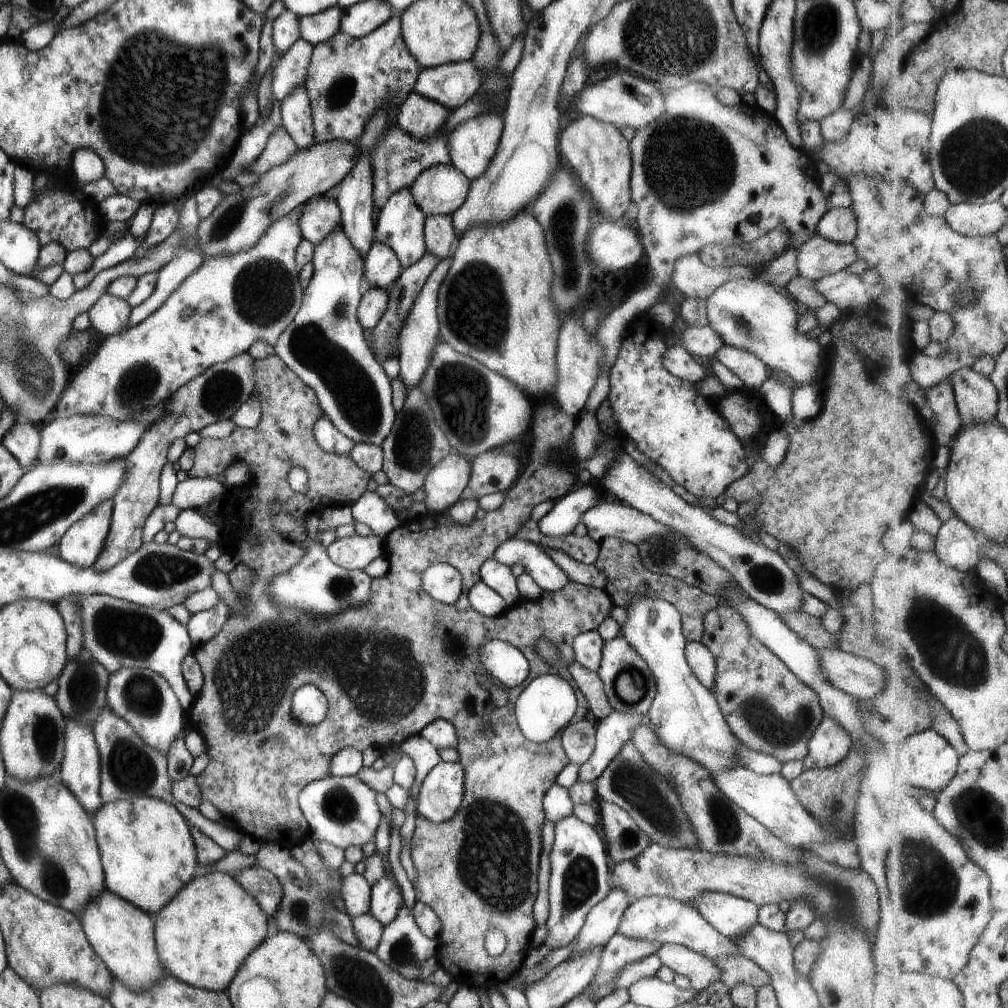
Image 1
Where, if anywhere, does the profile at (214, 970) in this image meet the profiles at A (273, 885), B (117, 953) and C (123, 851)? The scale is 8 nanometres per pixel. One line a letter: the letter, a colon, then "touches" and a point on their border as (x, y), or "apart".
A: touches (251, 897)
B: touches (154, 946)
C: touches (172, 895)

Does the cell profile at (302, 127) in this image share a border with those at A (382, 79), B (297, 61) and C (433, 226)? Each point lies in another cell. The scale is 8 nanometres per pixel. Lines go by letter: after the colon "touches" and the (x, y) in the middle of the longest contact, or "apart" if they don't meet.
A: touches (310, 111)
B: touches (288, 94)
C: apart

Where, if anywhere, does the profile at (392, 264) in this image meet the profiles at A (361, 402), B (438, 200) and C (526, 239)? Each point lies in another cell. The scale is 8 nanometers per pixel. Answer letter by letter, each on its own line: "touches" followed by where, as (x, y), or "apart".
A: touches (362, 266)
B: apart
C: apart

